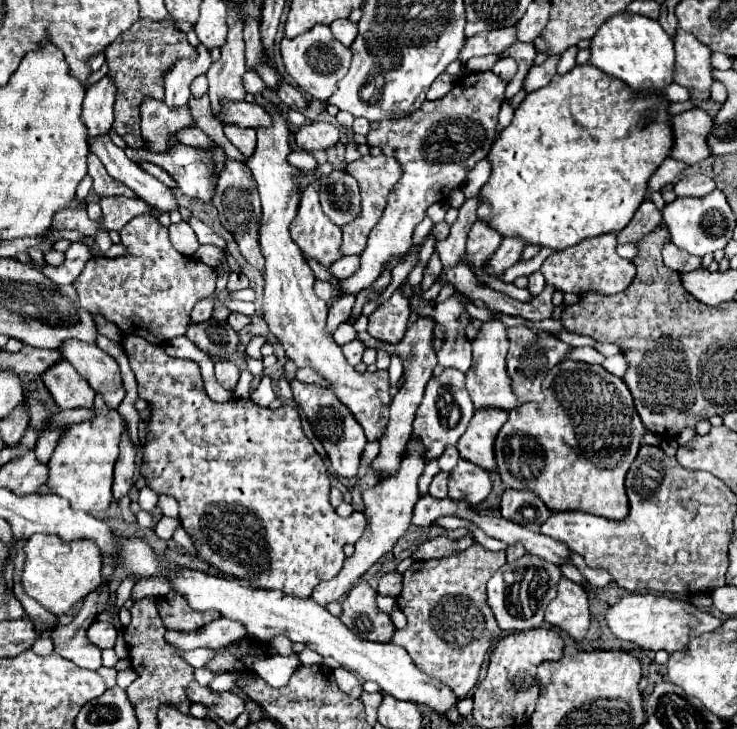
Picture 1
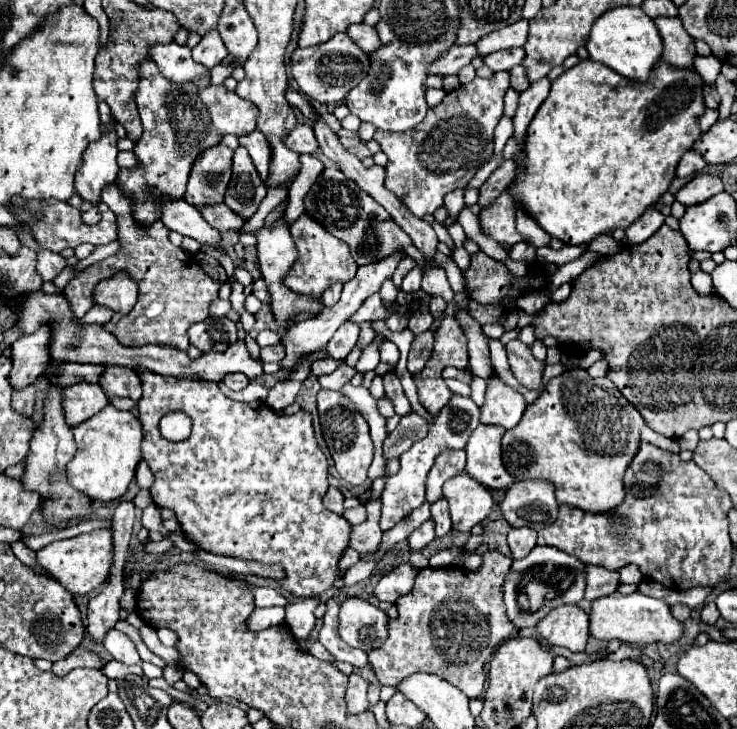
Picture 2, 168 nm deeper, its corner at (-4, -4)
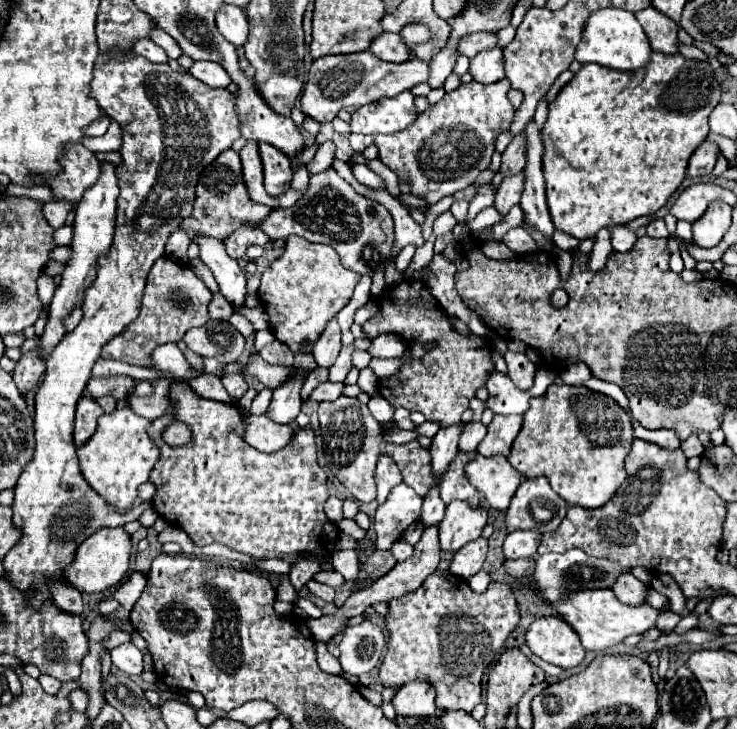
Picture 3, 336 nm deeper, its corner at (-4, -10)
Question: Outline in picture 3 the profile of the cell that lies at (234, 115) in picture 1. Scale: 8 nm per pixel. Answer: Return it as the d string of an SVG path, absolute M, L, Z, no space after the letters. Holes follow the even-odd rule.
M100 55L94 65L94 77L90 83L90 97L98 101L102 111L120 123L124 145L120 149L122 165L116 167L118 175L118 207L116 207L116 233L112 247L106 257L98 259L98 277L82 303L82 321L78 327L64 335L56 345L50 359L46 361L44 379L36 391L36 447L34 457L24 467L14 497L14 525L22 529L22 539L8 551L4 559L6 577L12 579L12 585L24 591L36 591L32 605L40 607L44 599L50 599L46 587L48 577L62 577L62 563L70 563L70 555L78 549L78 543L88 539L94 531L102 527L120 527L120 517L114 507L104 499L98 499L90 485L82 479L78 471L78 455L74 445L74 411L78 399L84 395L84 387L90 379L94 361L100 357L100 349L114 335L122 333L140 313L140 301L146 285L150 267L158 257L164 255L164 245L170 231L178 229L180 223L190 215L194 205L194 187L206 165L210 165L222 151L240 137L240 117L236 95L228 89L214 89L190 75L180 75L170 69L170 65L154 65L148 59L138 55Z

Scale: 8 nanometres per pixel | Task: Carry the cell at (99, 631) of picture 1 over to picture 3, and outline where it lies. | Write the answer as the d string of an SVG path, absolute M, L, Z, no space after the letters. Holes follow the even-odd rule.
M124 643L116 649L110 651L110 657L112 657L112 663L128 673L128 675L140 675L142 673L142 651L138 647L134 647L132 643Z

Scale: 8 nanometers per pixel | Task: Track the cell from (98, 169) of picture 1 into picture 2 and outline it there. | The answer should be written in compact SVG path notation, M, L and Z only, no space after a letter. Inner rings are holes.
M116 183L108 185L102 191L102 201L118 217L120 251L104 261L90 265L86 271L82 271L66 285L64 295L68 297L75 316L81 319L93 306L92 291L100 279L108 279L116 271L128 271L140 287L138 303L128 315L112 315L112 319L104 325L104 329L112 333L124 347L164 343L178 349L188 349L190 343L186 331L190 325L204 321L208 317L208 305L218 297L220 283L210 279L190 253L170 243L168 229L162 225L162 221L156 221L150 227L138 225L130 215L132 201L122 195ZM84 295L86 298L80 299Z

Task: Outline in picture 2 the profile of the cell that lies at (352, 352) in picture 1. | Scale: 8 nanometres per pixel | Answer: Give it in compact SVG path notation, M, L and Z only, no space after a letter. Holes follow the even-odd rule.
M340 365L334 373L330 375L322 375L318 381L322 385L322 389L332 389L332 391L340 391L352 377L356 375L356 369L354 367L348 367L348 365Z

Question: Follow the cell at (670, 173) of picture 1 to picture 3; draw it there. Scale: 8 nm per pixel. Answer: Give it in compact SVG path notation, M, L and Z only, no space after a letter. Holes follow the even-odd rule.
M704 141L690 157L688 161L688 169L686 173L690 177L704 177L710 175L714 165L716 165L716 153L718 153L718 145L716 143L708 143Z

